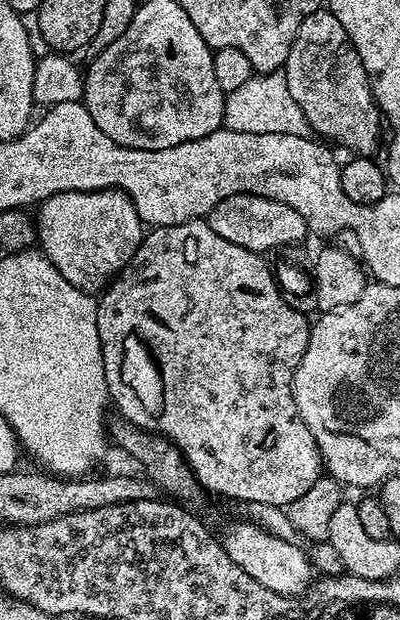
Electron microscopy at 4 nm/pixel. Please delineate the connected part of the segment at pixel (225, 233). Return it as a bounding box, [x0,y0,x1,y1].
[209,192,309,254]

